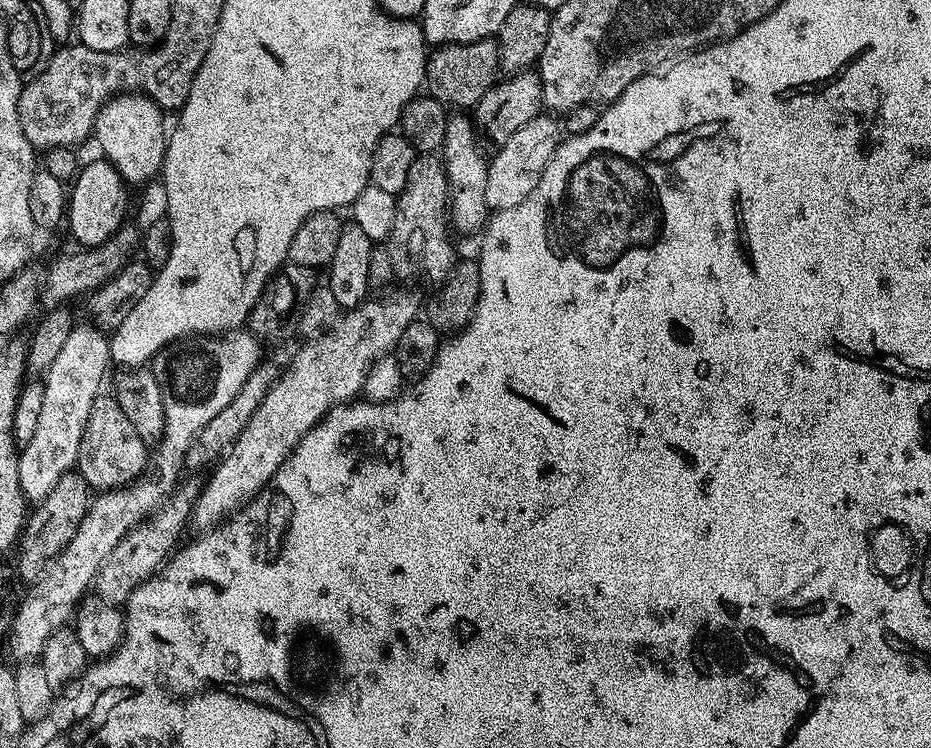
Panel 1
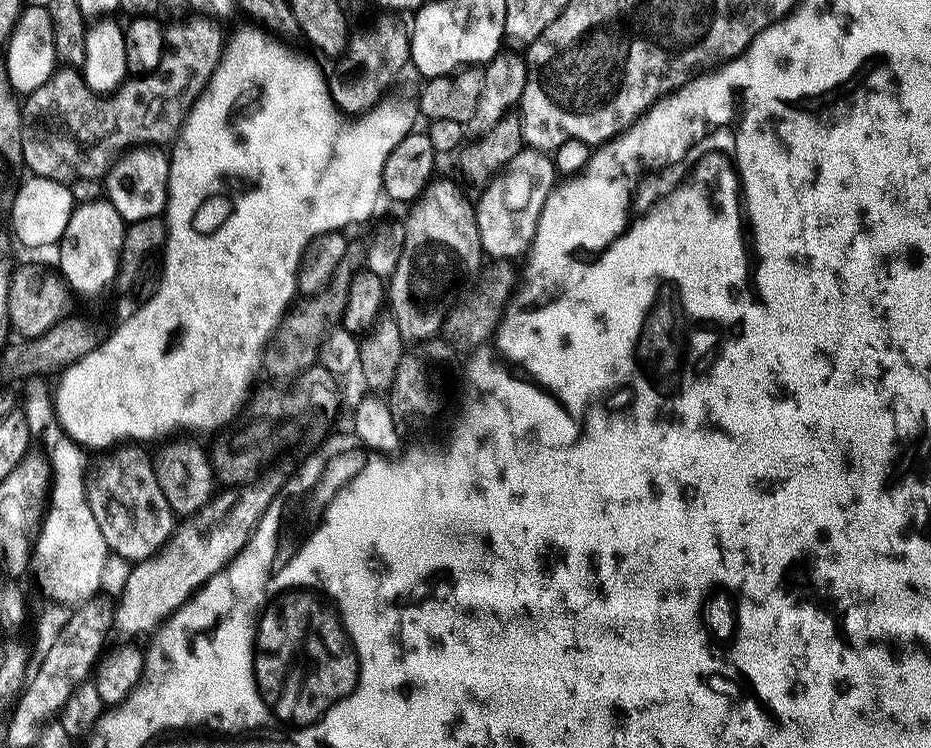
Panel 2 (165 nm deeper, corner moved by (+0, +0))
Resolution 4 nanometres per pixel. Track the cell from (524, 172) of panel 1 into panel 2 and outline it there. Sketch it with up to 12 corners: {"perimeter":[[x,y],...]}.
{"perimeter":[[523,147],[475,201],[480,246],[523,257],[558,183],[553,157]]}

